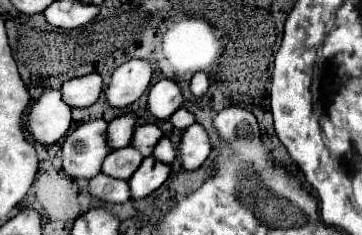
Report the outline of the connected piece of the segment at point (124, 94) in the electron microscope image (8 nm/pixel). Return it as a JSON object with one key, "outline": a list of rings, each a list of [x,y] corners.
{"outline":[[[129,60],[121,64],[105,90],[105,98],[115,108],[131,106],[151,84],[151,64],[147,60]]]}

